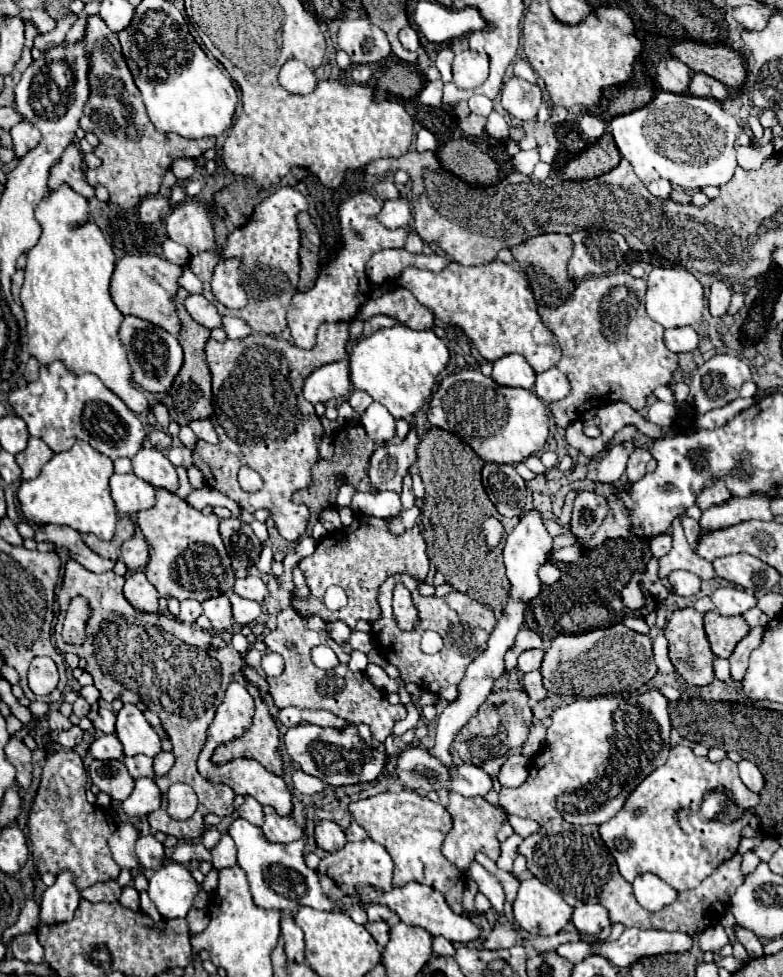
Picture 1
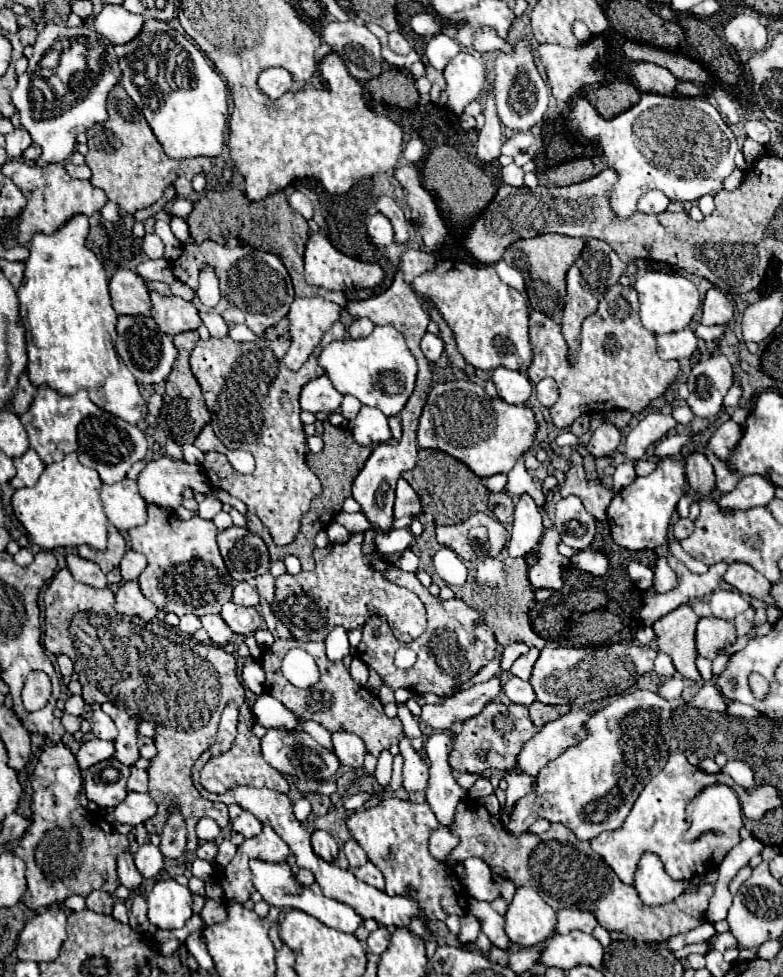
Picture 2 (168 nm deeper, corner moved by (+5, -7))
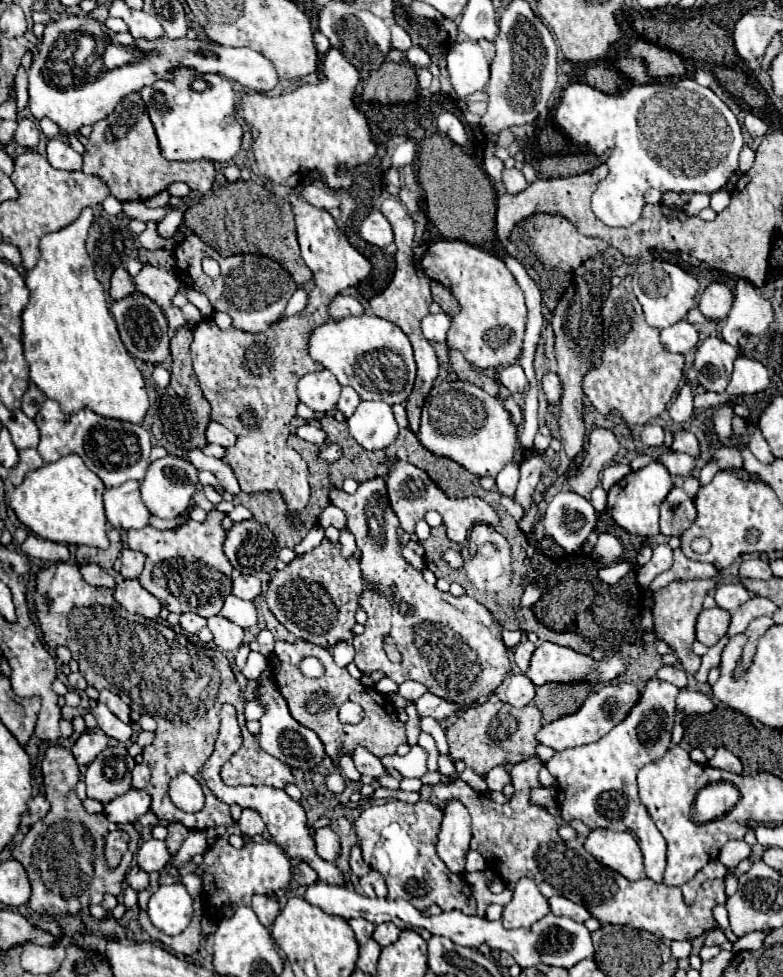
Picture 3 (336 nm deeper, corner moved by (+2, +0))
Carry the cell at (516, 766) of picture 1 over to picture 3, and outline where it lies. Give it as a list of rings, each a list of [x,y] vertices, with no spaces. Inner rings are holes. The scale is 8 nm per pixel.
[[[623,681],[609,683],[603,689],[591,693],[577,713],[561,717],[561,719],[545,725],[537,733],[537,739],[543,745],[553,747],[555,751],[563,751],[563,749],[571,749],[571,747],[579,747],[579,745],[599,741],[603,735],[607,735],[615,725],[619,725],[629,715],[629,709],[633,709],[633,705],[637,705],[639,691],[641,689],[637,685],[633,685],[633,683],[623,683]]]

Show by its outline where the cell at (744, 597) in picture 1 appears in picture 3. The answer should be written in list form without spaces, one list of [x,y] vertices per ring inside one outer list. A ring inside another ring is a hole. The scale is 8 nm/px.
[[[721,583],[715,589],[715,601],[717,601],[717,605],[721,609],[727,609],[727,611],[737,609],[747,599],[749,599],[749,593],[747,593],[747,589],[741,583]]]

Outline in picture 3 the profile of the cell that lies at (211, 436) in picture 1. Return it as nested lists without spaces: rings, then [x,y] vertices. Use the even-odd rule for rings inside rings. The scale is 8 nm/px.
[[[211,421],[207,427],[207,441],[223,445],[223,447],[231,447],[235,443],[235,433],[229,431],[227,427],[223,427],[221,423]]]

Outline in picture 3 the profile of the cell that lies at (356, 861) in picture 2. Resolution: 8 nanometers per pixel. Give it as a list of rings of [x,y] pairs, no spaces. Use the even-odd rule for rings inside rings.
[[[355,845],[355,847],[351,849],[351,873],[357,875],[357,879],[359,879],[359,877],[363,877],[363,875],[369,873],[369,871],[371,871],[371,867],[363,861],[359,845]]]

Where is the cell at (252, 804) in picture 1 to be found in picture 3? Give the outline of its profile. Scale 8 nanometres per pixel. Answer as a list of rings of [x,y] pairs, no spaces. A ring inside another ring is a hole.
[[[243,809],[243,815],[237,821],[237,825],[239,825],[239,829],[245,837],[255,837],[255,835],[265,835],[267,833],[263,819],[251,809]]]

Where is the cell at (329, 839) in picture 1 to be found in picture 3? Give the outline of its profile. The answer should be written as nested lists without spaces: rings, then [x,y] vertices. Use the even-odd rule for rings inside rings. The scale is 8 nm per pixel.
[[[321,827],[315,831],[317,855],[325,861],[335,861],[339,857],[339,837],[331,827]]]

